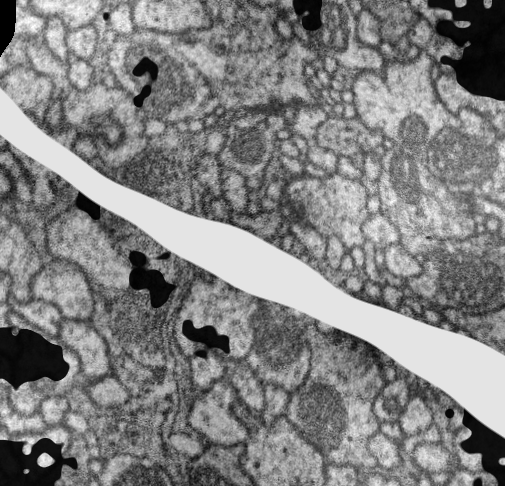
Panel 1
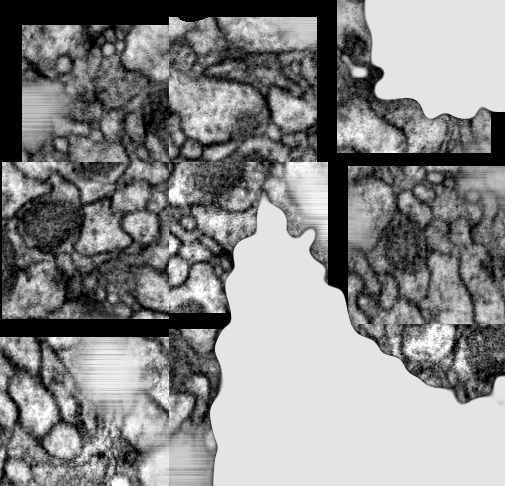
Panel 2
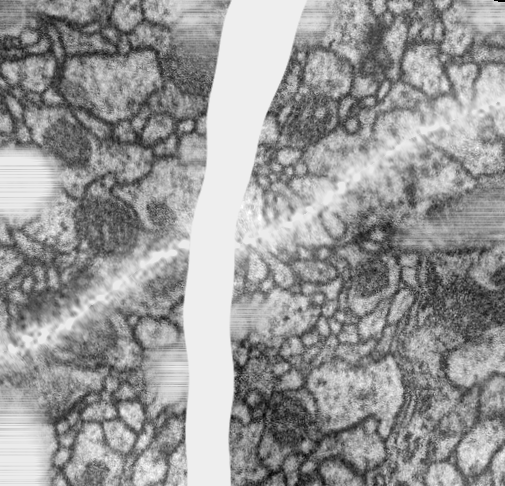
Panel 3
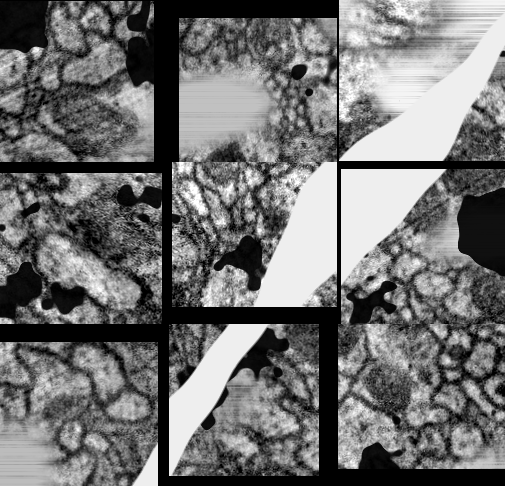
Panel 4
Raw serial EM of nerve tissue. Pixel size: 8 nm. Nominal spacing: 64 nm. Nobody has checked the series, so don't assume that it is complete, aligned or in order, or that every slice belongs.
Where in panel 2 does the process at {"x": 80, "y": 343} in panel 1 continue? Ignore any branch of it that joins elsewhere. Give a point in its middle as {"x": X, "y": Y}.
{"x": 38, "y": 413}

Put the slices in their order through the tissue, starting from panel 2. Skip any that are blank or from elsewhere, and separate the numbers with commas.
2, 3, 4, 1

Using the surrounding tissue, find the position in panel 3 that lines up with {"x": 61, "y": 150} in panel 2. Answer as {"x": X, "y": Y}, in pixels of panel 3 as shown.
{"x": 326, "y": 313}

